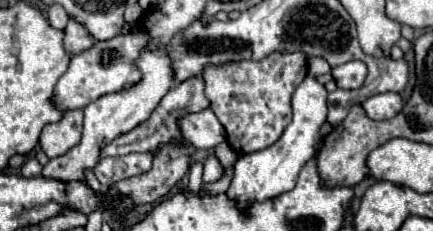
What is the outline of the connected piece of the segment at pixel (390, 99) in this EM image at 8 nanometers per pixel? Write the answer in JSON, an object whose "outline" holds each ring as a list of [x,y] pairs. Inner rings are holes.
{"outline":[[[383,93],[383,97],[369,97],[363,107],[371,119],[381,121],[395,117],[403,109],[403,99],[399,93]]]}

